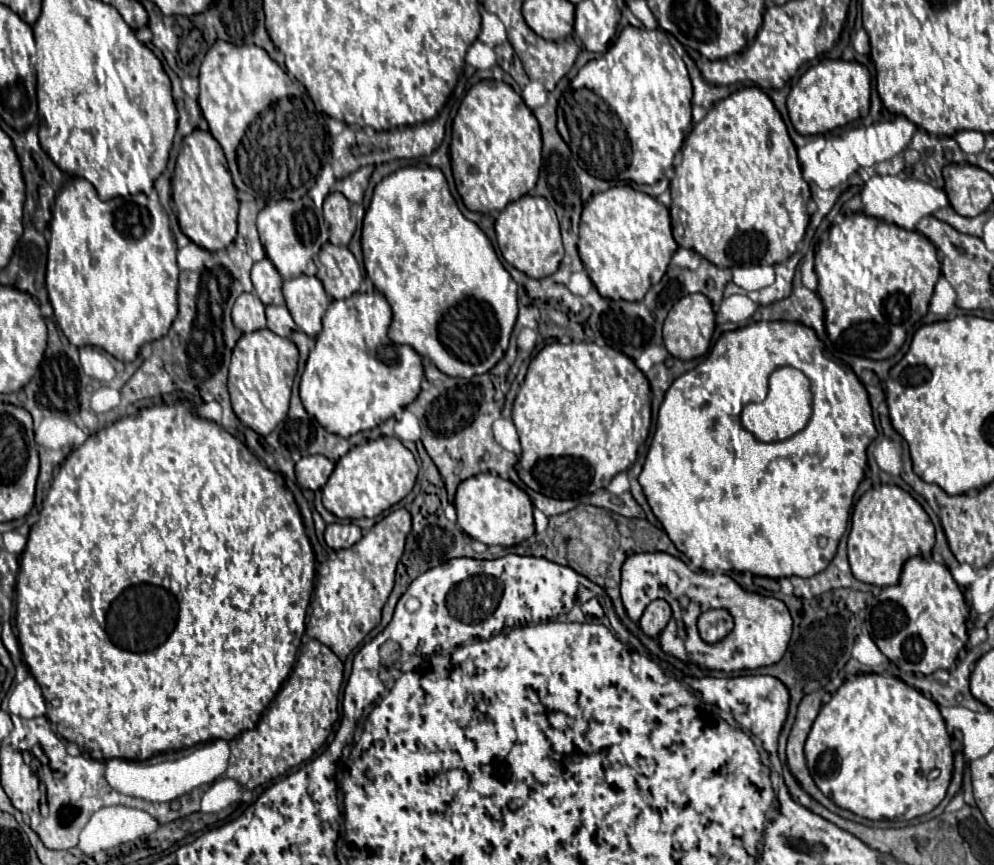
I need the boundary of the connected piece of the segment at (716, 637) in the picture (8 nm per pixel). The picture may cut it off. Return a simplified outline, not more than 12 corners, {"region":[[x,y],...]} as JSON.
{"region":[[707,610],[697,627],[703,642],[715,644],[733,630],[727,610]]}

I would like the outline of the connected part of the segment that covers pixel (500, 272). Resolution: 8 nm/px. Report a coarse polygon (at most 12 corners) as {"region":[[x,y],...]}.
{"region":[[439,168],[375,186],[361,246],[393,342],[501,360],[517,284]]}

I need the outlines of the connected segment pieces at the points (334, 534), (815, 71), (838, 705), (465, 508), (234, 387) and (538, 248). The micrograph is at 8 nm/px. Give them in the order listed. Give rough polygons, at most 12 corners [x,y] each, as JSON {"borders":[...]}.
{"borders":[[[329,524],[329,548],[349,548],[361,540],[355,524]],[[825,58],[787,96],[801,136],[869,114],[863,64]],[[861,674],[813,722],[829,800],[913,820],[945,798],[951,736],[903,680]],[[475,474],[455,494],[457,524],[487,546],[535,532],[527,492]],[[269,328],[233,348],[237,418],[267,436],[287,418],[297,346]],[[541,196],[495,222],[503,258],[531,278],[563,258],[558,218]]]}

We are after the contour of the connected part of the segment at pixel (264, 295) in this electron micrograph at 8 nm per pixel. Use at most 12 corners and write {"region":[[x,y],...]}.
{"region":[[269,258],[253,264],[255,294],[265,306],[285,304],[283,278]]}

